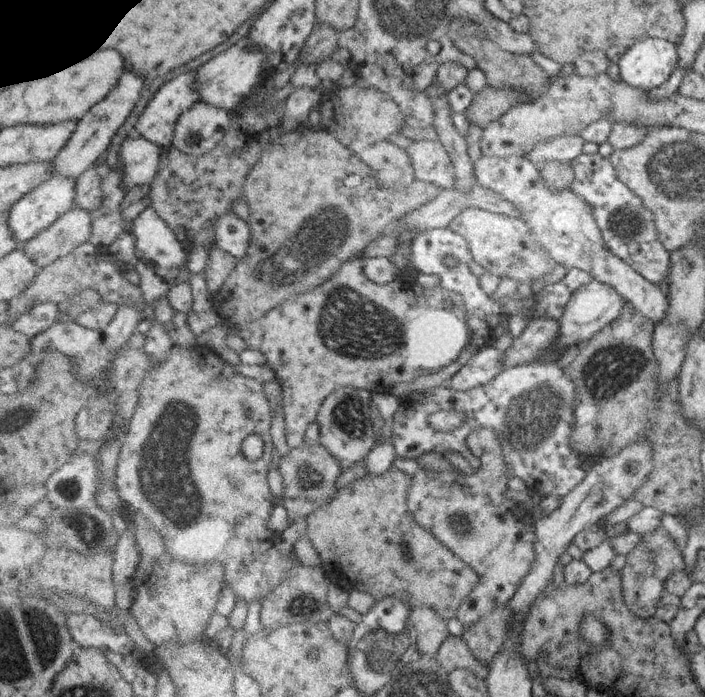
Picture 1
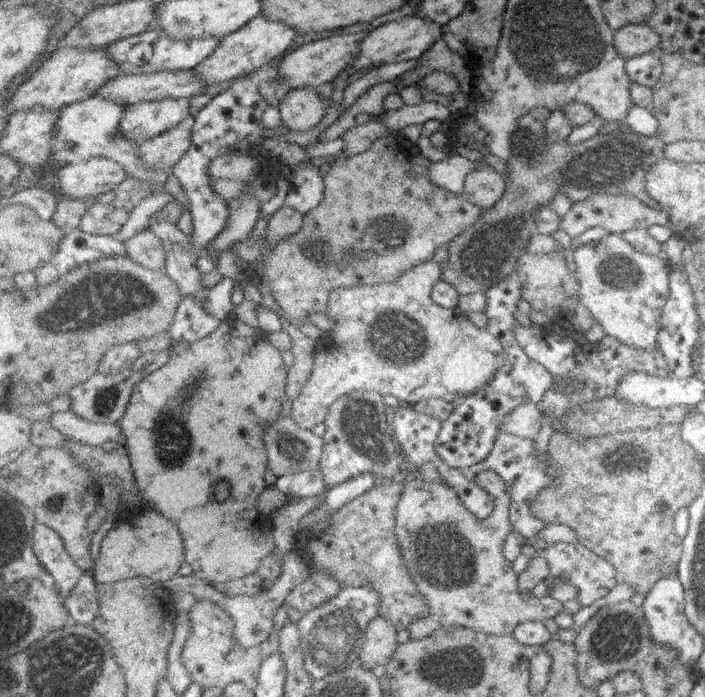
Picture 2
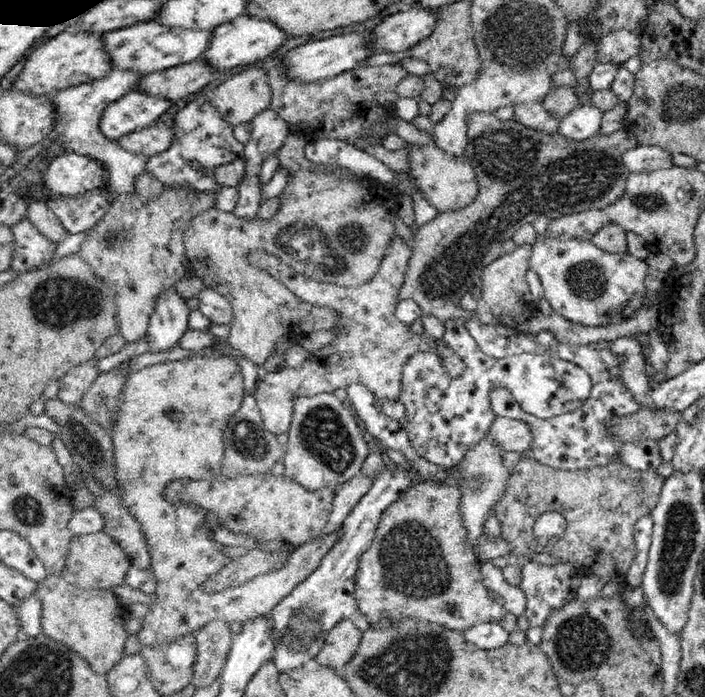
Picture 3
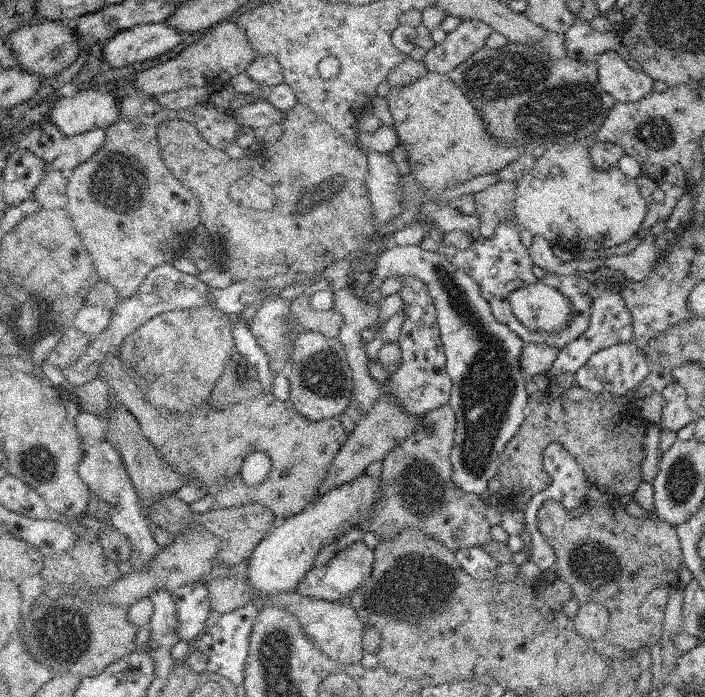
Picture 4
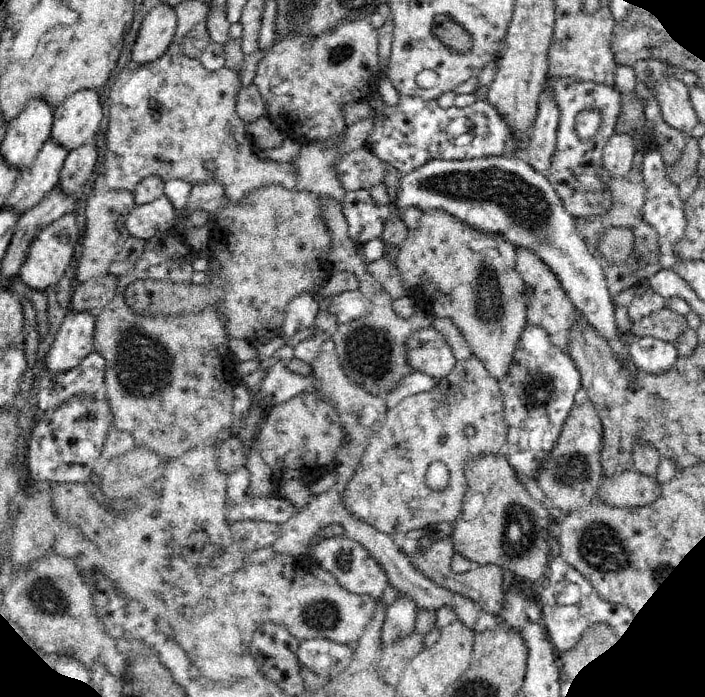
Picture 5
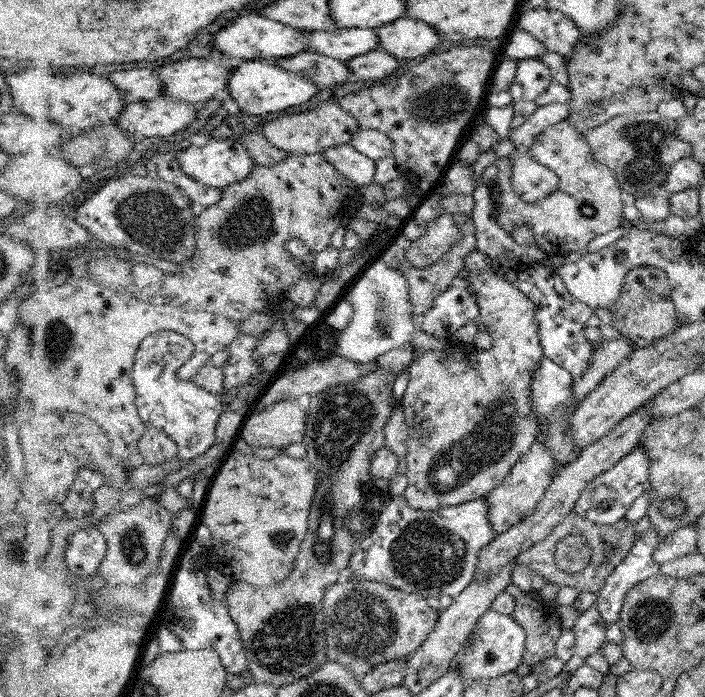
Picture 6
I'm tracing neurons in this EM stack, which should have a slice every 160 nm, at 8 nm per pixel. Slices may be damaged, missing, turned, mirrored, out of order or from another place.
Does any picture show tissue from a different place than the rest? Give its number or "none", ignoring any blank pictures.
none

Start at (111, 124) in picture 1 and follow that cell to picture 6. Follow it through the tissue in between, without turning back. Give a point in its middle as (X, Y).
(407, 40)

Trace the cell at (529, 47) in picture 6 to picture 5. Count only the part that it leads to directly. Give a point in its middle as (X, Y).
(154, 37)

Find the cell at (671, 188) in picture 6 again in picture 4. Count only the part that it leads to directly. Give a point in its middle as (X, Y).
(623, 85)

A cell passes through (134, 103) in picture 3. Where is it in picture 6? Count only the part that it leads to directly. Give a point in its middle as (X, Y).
(259, 87)

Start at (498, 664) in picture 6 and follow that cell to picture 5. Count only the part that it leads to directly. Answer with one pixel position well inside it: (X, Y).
(653, 354)

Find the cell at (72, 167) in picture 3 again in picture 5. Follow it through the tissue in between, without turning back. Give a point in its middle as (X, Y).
(76, 339)

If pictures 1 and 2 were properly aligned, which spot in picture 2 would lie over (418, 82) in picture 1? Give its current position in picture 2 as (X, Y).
(531, 123)

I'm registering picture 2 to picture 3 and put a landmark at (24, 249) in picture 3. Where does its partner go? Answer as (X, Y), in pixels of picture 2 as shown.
(55, 247)

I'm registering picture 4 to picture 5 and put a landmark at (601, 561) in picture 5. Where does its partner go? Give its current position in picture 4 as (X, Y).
(265, 655)

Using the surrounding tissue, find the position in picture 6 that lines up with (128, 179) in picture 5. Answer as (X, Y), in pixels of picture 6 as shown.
(370, 119)

